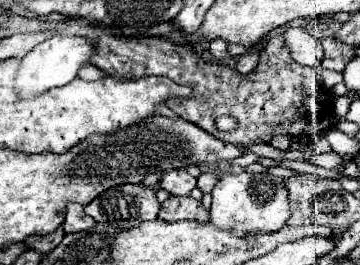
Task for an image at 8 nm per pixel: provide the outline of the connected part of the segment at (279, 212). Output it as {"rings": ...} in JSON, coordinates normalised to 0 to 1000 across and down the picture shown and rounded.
{"rings":[[[628,649],[606,679],[589,717],[589,777],[583,777],[583,838],[606,860],[644,860],[656,875],[767,875],[794,853],[811,815],[794,672],[761,664],[750,649],[694,657]]]}

